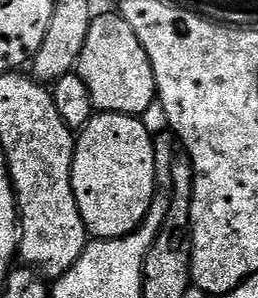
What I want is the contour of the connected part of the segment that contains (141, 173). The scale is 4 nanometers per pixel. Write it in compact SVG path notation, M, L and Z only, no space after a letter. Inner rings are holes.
M94 113L93 119L76 135L73 148L71 184L73 185L73 191L75 192L75 200L79 204L79 212L85 221L86 231L88 231L94 239L100 240L103 238L122 238L123 236L127 236L128 234L133 233L147 216L147 212L153 203L153 195L156 194L159 189L159 183L157 183L157 154L153 151L153 142L155 142L154 135L149 134L147 128L145 128L144 124L141 122L140 117L131 114Z

